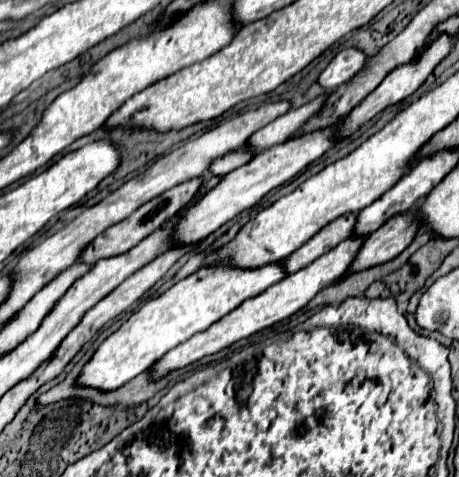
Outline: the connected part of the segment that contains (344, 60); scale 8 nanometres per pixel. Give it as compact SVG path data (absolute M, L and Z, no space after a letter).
M346 48L342 52L338 52L332 62L322 70L318 84L326 90L334 90L340 84L352 80L366 64L366 56L364 52L356 50L356 48Z

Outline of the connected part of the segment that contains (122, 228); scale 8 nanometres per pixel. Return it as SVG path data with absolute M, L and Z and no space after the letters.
M202 178L188 180L188 182L184 182L184 184L178 184L176 188L170 188L168 192L152 198L148 204L144 204L144 208L138 208L138 210L136 210L132 216L128 216L126 220L122 220L120 224L110 226L104 234L96 236L96 238L80 252L80 256L78 256L76 262L78 262L78 264L84 262L84 264L90 264L90 266L92 266L92 264L96 264L96 262L102 260L102 258L110 258L110 256L118 256L118 254L128 252L128 250L134 248L144 236L148 236L148 232L160 228L160 222L168 220L168 216L172 216L172 214L176 214L180 208L184 208L184 204L188 204L188 200L192 200L192 196L196 196L200 184L202 184Z

